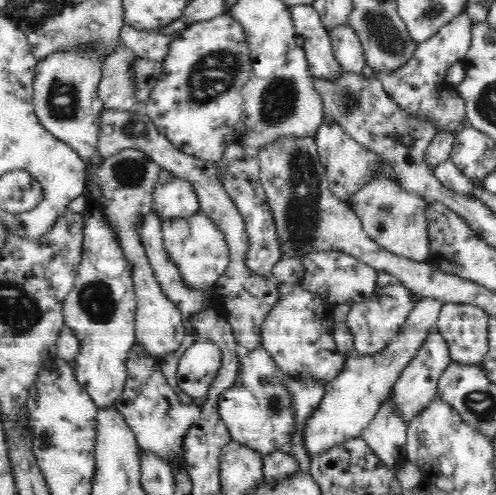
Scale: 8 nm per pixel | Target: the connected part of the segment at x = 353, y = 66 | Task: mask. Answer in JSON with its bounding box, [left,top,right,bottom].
[327,24,365,73]

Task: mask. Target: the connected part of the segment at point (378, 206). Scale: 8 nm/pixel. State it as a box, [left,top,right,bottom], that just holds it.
[349,178,430,262]

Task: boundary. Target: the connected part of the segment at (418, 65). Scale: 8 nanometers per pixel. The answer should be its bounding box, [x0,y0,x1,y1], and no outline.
[379,9,473,134]

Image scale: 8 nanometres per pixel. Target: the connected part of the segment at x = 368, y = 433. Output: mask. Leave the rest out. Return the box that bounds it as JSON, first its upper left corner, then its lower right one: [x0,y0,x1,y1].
[361,398,407,471]

